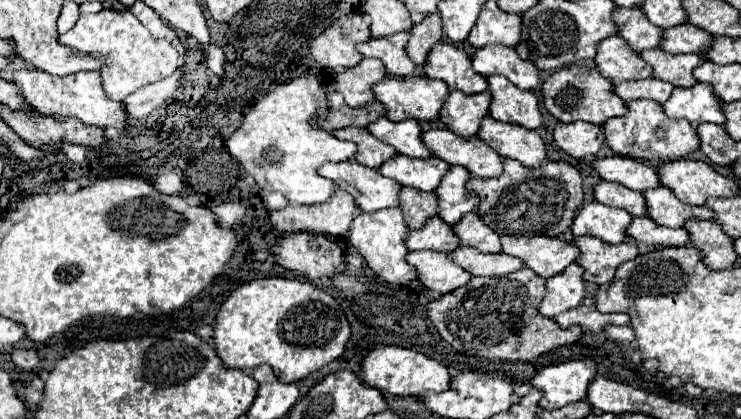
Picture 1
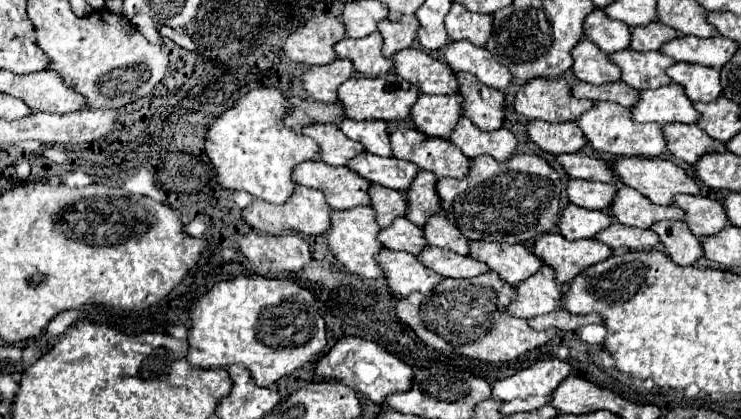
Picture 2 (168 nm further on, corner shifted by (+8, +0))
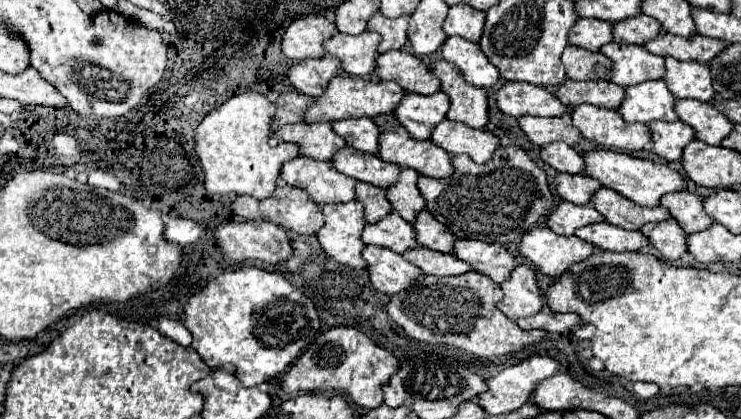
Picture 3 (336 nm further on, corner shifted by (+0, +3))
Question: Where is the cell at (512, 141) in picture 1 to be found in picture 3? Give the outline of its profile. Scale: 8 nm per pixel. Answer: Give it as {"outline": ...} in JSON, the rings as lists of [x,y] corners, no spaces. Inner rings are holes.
{"outline":[[[449,119],[441,121],[433,129],[431,139],[447,153],[467,153],[477,163],[489,161],[489,157],[493,157],[493,153],[499,149],[499,137],[495,137],[491,131],[475,131],[465,123],[455,123]]]}

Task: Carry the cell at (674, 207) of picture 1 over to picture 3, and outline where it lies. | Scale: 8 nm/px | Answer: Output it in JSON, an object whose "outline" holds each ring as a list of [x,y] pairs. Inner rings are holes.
{"outline":[[[601,187],[595,195],[593,195],[593,207],[605,215],[605,219],[621,229],[641,229],[641,225],[653,221],[663,221],[669,219],[669,209],[661,209],[661,207],[643,207],[637,205],[633,201],[629,201],[627,197],[621,197],[621,193],[613,193],[613,189],[605,189]]]}

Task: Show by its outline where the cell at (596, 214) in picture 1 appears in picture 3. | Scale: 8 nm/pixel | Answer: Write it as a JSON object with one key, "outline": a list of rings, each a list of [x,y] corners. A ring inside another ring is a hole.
{"outline":[[[563,201],[547,219],[547,227],[551,231],[555,231],[557,235],[573,235],[579,227],[585,225],[593,225],[593,223],[601,223],[605,221],[605,217],[601,217],[601,213],[597,213],[597,209],[593,209],[591,205],[573,205],[569,201]]]}

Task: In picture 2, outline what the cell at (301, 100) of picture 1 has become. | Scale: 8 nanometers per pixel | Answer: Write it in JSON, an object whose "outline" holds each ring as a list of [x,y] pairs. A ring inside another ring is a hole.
{"outline":[[[259,88],[251,90],[245,96],[241,96],[229,110],[225,110],[207,130],[205,134],[205,154],[209,156],[213,168],[215,168],[215,180],[225,190],[245,190],[251,196],[271,202],[271,204],[283,204],[293,194],[293,180],[291,172],[297,164],[305,160],[317,158],[317,144],[309,140],[309,136],[295,134],[293,130],[285,128],[283,118],[289,110],[289,100],[277,90],[277,88]]]}

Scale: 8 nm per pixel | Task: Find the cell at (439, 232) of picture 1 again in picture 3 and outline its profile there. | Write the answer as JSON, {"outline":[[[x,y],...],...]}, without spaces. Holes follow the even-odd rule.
{"outline":[[[389,213],[379,223],[367,225],[363,229],[363,241],[367,245],[387,247],[395,253],[405,253],[405,251],[417,247],[413,225],[407,221],[401,221],[401,217],[397,213]]]}

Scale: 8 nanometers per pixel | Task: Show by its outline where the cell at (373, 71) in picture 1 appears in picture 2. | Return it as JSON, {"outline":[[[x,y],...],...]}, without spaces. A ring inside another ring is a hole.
{"outline":[[[337,58],[331,64],[307,68],[301,80],[303,80],[303,88],[311,98],[321,102],[337,102],[335,96],[337,88],[347,78],[351,78],[351,74],[353,74],[353,64],[349,64],[349,60]]]}

